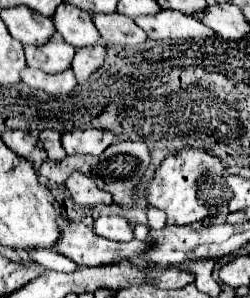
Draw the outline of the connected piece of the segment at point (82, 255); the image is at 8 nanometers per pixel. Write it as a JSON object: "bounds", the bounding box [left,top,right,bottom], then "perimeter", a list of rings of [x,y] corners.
{"bounds":[54,222,150,266],"perimeter":[[[68,222],[68,226],[62,226],[62,240],[54,244],[54,252],[80,266],[100,266],[118,260],[136,260],[136,256],[148,250],[148,246],[150,242],[140,240],[130,240],[128,244],[104,240],[92,228],[80,222]]]}

